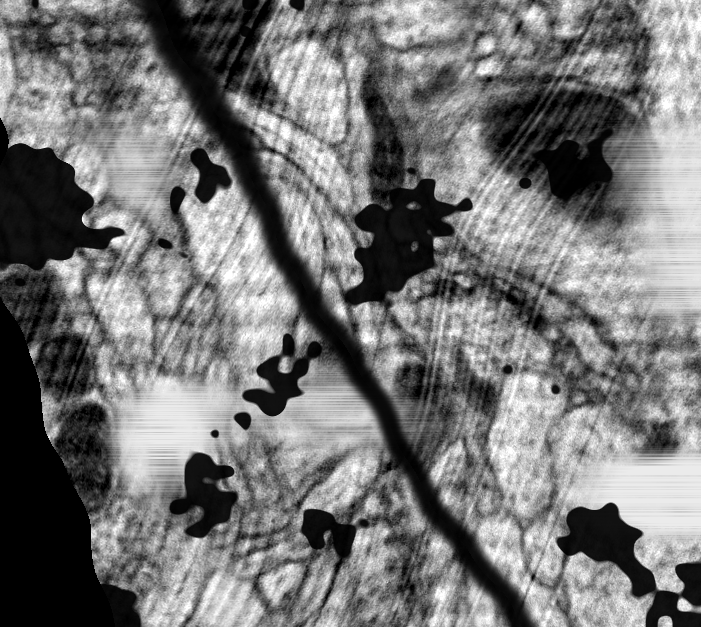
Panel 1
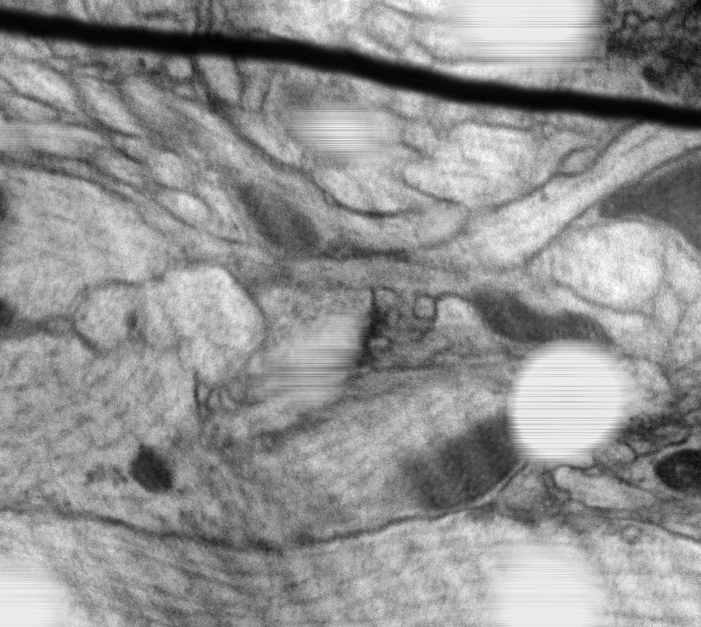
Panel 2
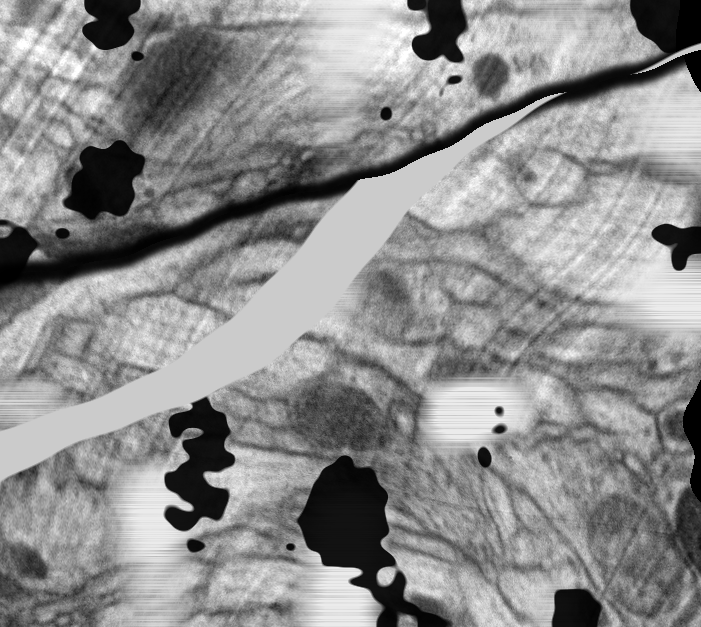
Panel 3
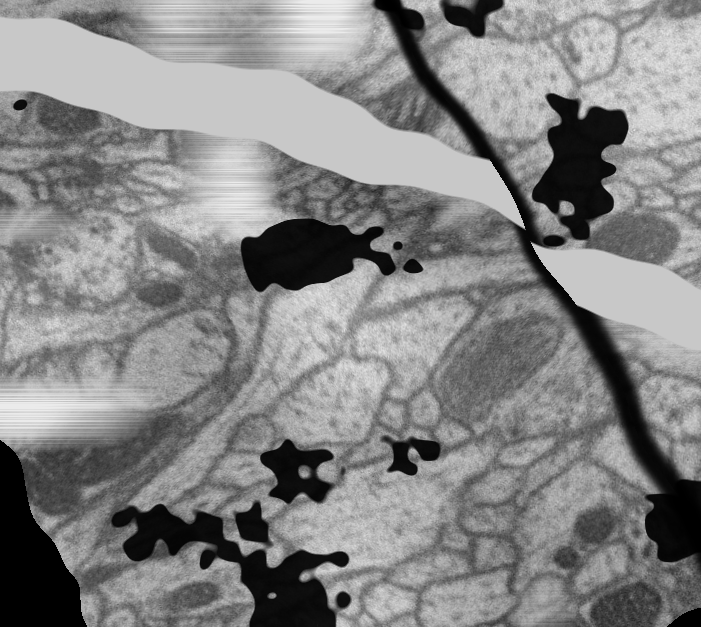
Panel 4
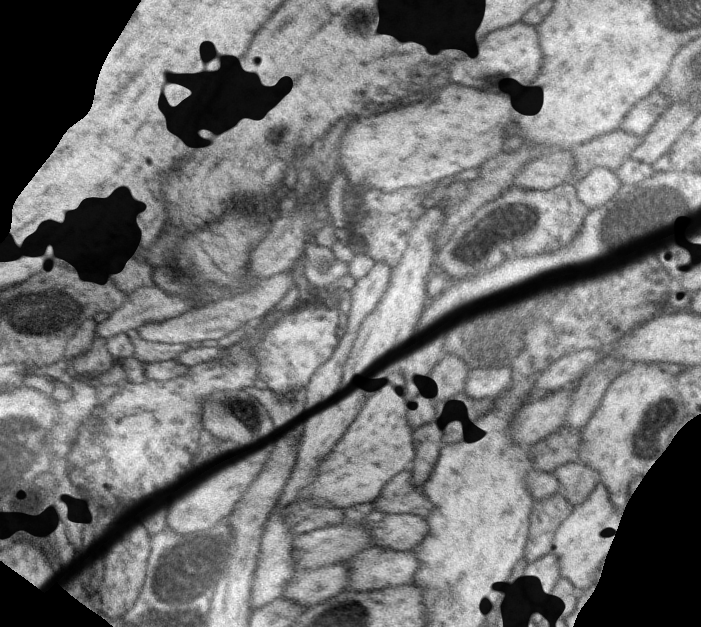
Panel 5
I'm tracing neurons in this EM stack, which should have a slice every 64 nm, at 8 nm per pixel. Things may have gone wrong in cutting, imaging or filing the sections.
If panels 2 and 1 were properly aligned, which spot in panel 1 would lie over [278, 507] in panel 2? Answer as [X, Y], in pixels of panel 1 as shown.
[657, 320]

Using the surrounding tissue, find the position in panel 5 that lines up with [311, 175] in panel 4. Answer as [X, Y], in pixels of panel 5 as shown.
[304, 271]

